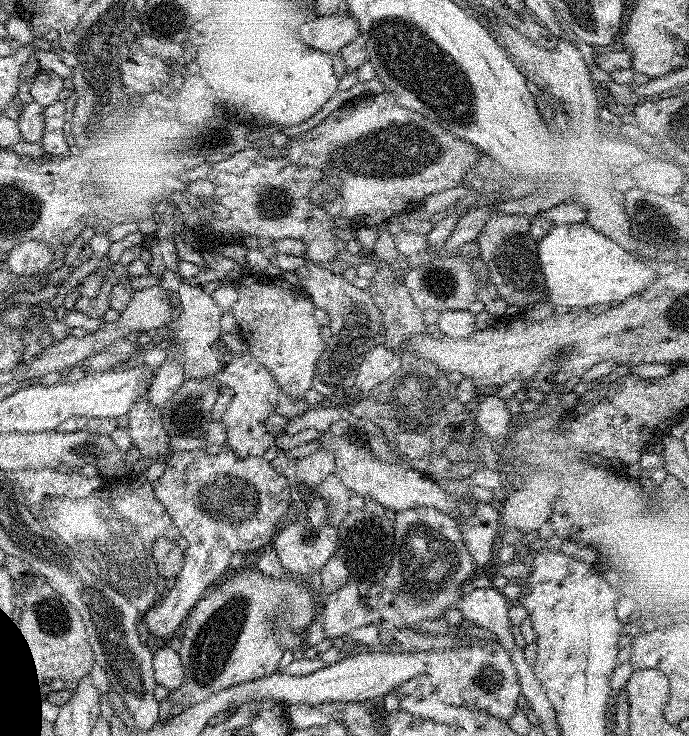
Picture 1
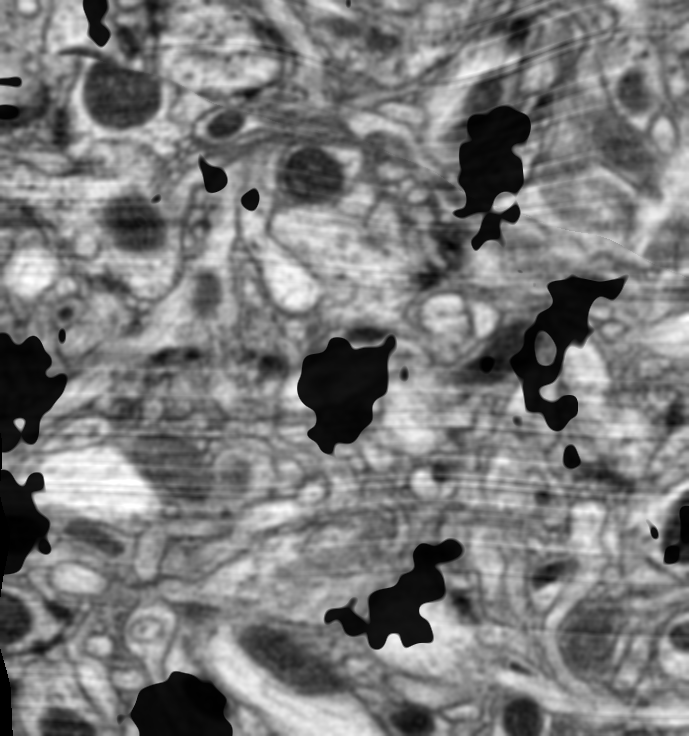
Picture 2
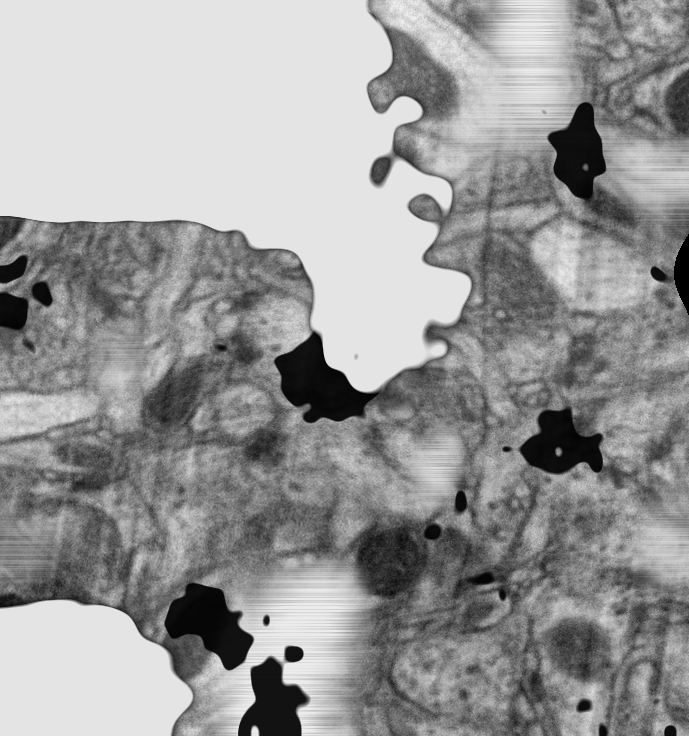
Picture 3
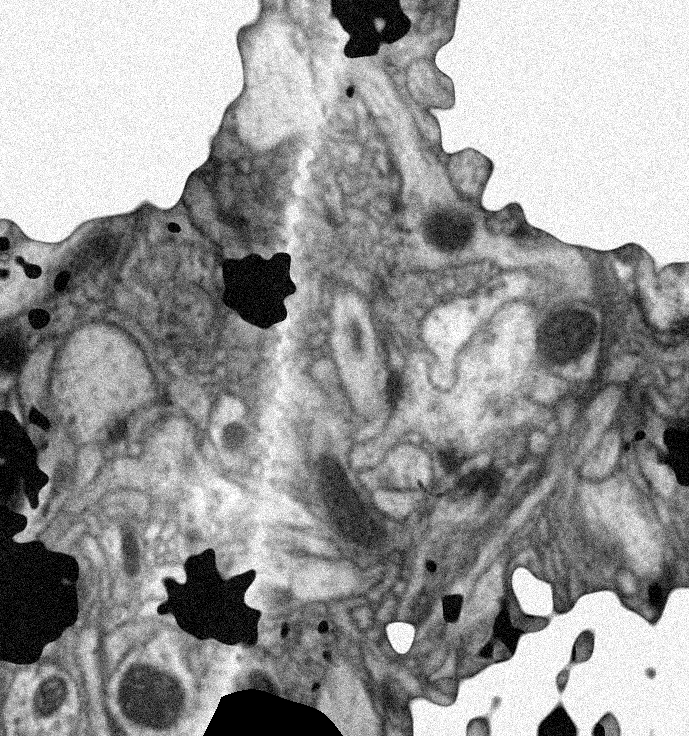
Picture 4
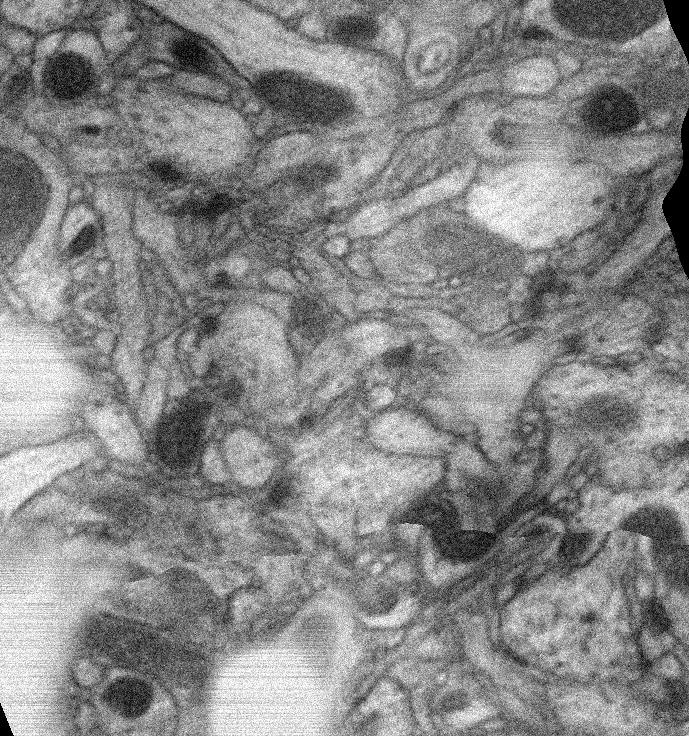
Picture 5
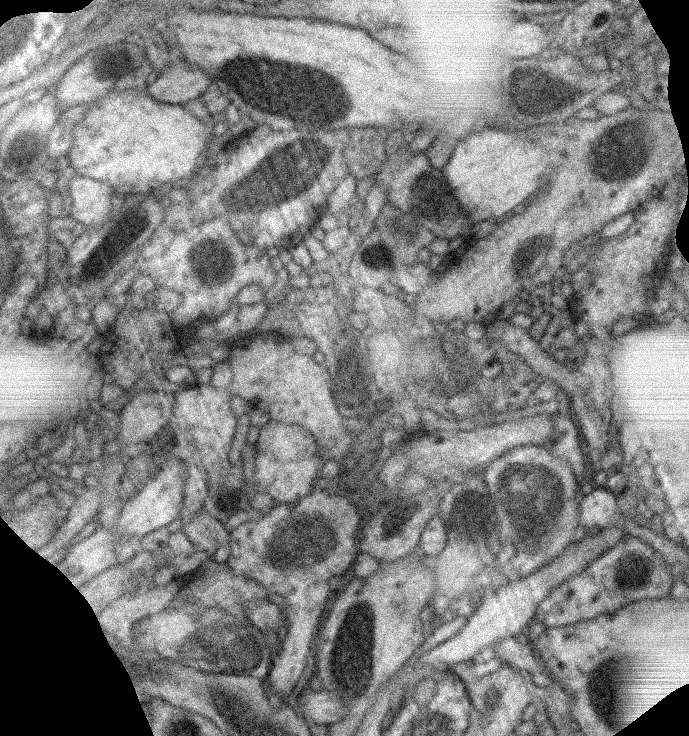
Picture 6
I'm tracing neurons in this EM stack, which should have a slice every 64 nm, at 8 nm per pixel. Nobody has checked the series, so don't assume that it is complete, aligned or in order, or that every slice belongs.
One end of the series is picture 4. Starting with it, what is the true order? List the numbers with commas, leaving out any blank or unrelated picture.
4, 2, 5, 3, 1, 6

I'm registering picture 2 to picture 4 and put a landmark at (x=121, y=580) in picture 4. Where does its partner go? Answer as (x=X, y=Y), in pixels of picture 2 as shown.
(x=581, y=579)

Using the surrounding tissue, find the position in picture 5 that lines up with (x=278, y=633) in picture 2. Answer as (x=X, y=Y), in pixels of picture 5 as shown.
(x=313, y=119)

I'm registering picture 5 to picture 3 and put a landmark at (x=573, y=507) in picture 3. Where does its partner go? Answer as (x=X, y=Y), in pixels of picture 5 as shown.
(x=593, y=408)

